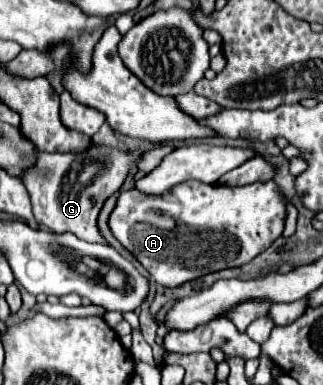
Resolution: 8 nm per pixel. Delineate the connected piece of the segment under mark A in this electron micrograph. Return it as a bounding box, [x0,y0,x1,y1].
[108,180,286,286]

